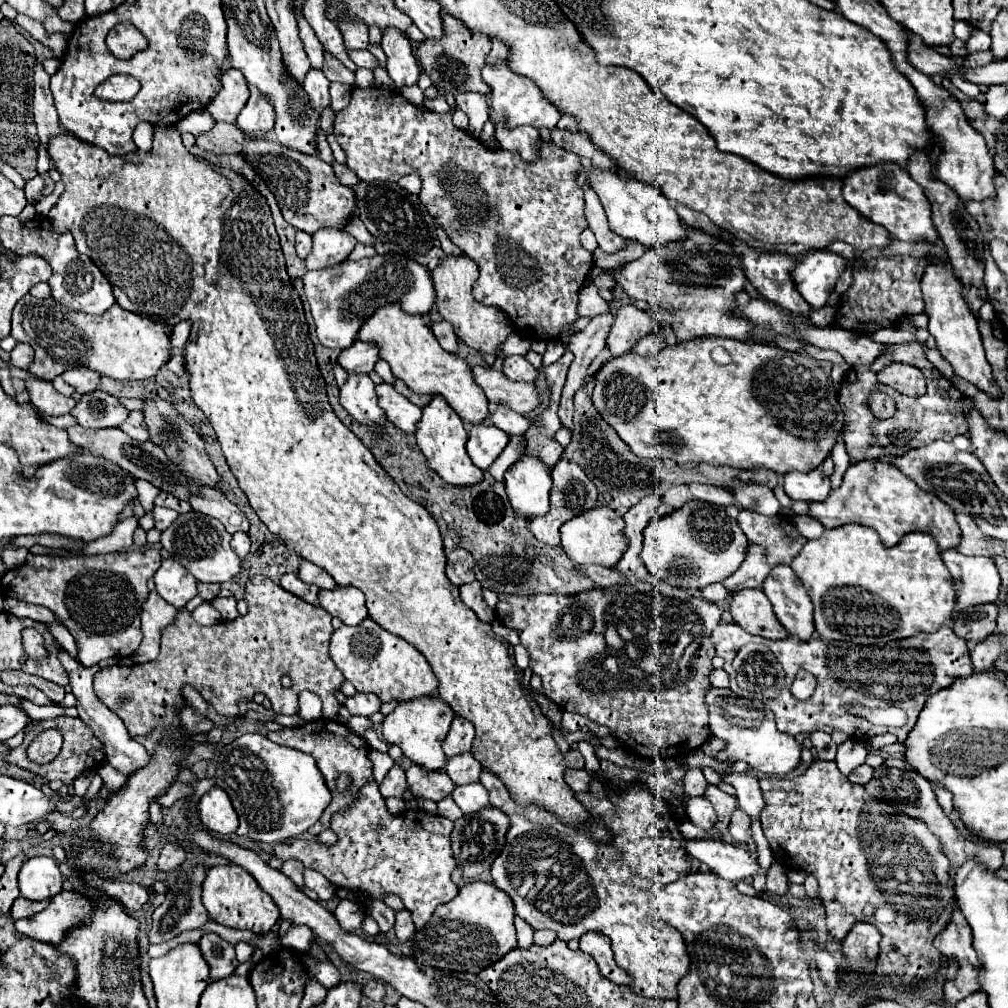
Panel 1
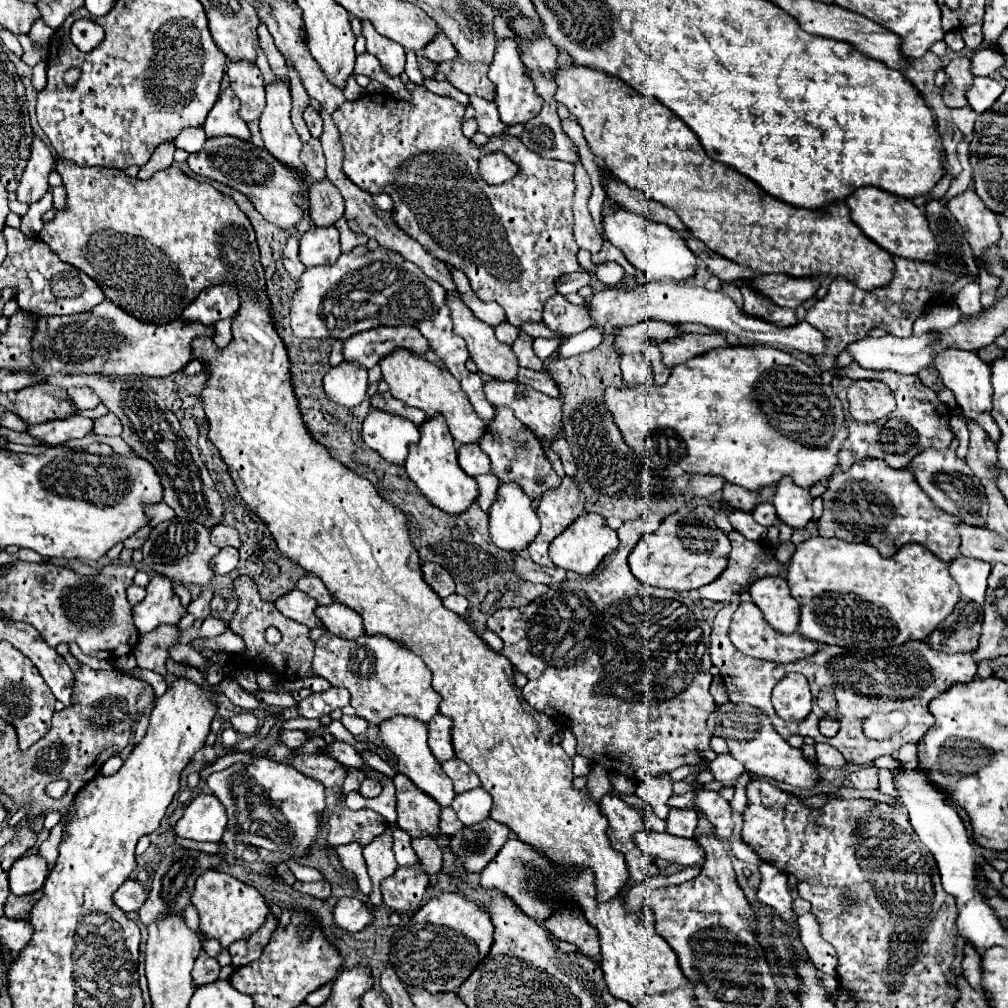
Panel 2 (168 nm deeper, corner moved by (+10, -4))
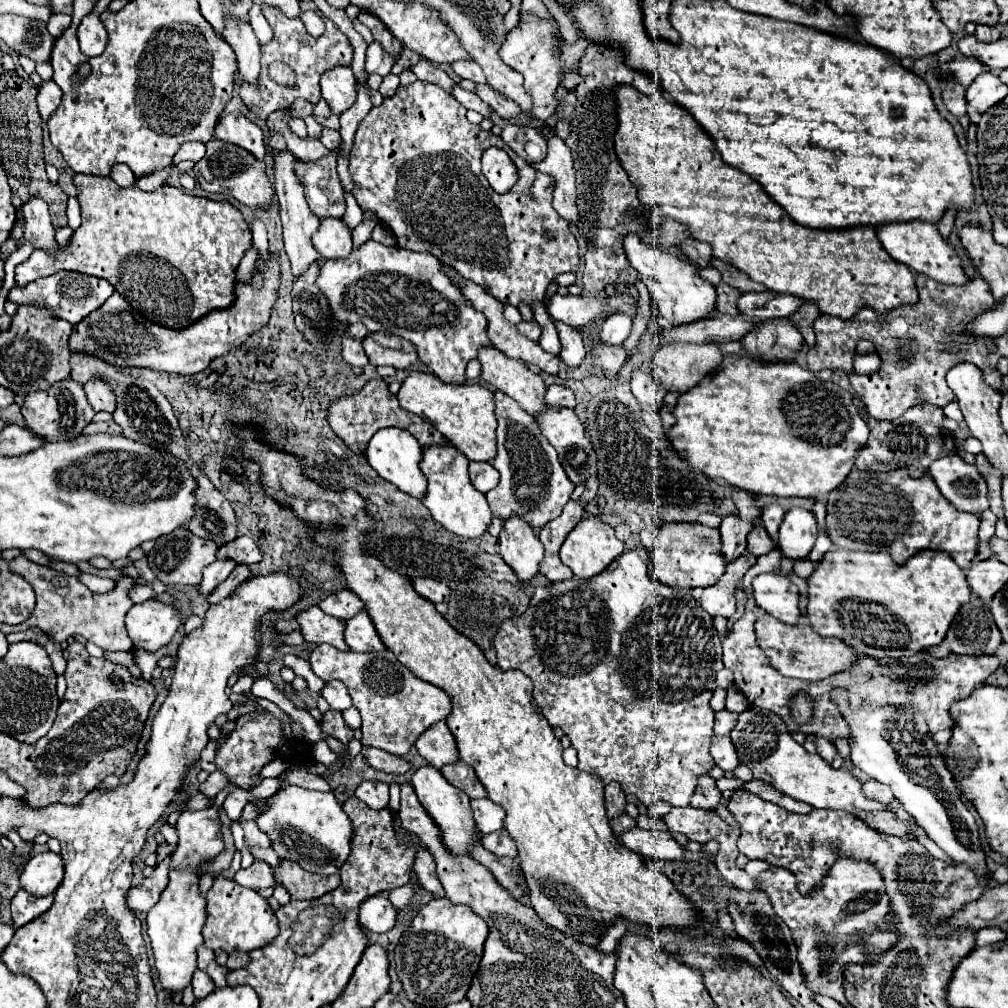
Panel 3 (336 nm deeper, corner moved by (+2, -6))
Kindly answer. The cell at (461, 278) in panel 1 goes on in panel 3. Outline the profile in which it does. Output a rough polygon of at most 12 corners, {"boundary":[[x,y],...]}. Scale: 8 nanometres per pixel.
{"boundary":[[482,346],[480,376],[528,414],[546,406],[546,384],[526,362]]}

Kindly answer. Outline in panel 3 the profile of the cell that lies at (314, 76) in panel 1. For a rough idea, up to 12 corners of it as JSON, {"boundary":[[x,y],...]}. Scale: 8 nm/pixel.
{"boundary":[[322,128],[320,142],[328,150],[336,150],[340,134]]}

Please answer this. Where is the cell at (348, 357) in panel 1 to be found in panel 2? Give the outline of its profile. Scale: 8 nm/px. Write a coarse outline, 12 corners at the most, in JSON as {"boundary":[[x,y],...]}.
{"boundary":[[378,326],[344,340],[344,358],[366,368],[394,350],[422,356],[412,326]]}

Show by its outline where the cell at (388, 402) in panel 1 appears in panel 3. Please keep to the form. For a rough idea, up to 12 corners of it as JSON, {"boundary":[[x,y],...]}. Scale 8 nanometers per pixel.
{"boundary":[[400,428],[378,430],[366,448],[372,468],[422,498],[420,442]]}

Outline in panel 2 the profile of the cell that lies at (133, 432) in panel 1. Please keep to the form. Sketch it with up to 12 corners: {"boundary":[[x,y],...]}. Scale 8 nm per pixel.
{"boundary":[[108,412],[94,420],[94,434],[120,436],[120,420]]}

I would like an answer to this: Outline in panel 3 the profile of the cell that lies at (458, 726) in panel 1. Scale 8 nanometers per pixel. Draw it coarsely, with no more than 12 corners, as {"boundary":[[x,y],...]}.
{"boundary":[[444,720],[416,740],[436,768],[458,760],[454,736]]}

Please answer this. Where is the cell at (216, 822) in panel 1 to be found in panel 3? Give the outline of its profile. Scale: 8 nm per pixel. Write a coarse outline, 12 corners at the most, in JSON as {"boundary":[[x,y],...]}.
{"boundary":[[220,804],[186,810],[170,882],[148,912],[168,994],[190,986],[206,902],[196,864],[224,850]]}

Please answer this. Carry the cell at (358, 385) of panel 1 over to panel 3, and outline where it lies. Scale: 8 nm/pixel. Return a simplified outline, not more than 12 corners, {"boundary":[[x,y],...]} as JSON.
{"boundary":[[342,336],[342,356],[352,368],[364,368],[368,358],[362,342]]}

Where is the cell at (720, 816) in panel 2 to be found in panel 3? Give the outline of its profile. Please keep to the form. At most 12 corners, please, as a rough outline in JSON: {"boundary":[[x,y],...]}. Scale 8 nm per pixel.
{"boundary":[[708,774],[700,776],[690,804],[716,810],[722,794]]}

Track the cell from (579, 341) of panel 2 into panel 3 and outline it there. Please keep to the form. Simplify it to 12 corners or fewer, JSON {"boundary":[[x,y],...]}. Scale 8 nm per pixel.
{"boundary":[[610,316],[600,326],[600,344],[622,344],[630,336],[630,316]]}

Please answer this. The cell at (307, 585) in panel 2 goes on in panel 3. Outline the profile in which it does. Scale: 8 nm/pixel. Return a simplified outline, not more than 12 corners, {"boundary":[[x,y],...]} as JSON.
{"boundary":[[350,590],[332,592],[318,604],[326,614],[348,620],[364,604]]}

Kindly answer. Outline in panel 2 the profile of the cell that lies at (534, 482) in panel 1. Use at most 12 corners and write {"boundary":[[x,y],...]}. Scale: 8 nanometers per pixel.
{"boundary":[[500,486],[488,514],[498,548],[520,554],[540,522],[518,486]]}

